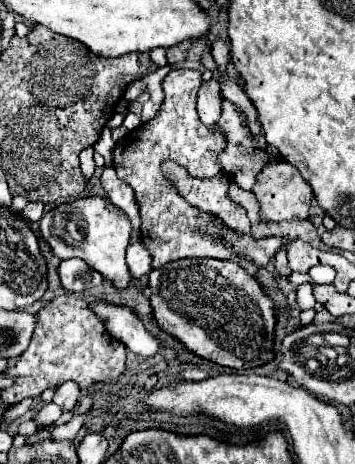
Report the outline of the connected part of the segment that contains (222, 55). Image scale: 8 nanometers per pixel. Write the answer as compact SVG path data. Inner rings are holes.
M222 40L214 42L214 46L212 46L212 56L214 56L216 64L218 64L218 70L224 72L226 64L228 64L228 60L230 60L230 46L228 46L226 42L222 42Z

